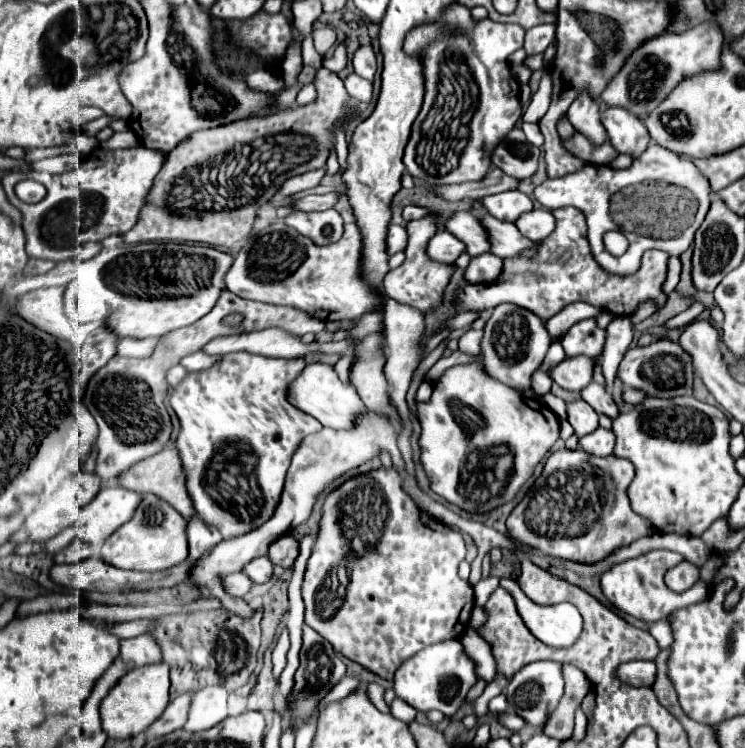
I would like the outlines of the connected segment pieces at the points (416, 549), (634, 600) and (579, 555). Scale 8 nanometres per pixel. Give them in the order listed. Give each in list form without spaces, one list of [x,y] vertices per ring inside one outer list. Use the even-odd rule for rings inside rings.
[[[380,468],[356,476],[326,496],[320,534],[308,560],[302,584],[306,624],[326,638],[344,658],[362,664],[386,680],[394,680],[394,672],[404,660],[412,658],[426,646],[444,640],[456,640],[466,632],[474,608],[474,590],[458,576],[458,564],[464,560],[464,556],[466,546],[460,532],[422,512],[402,490],[402,480],[396,470]],[[344,520],[362,524],[364,530],[376,530],[378,538],[362,540],[364,546],[354,548],[342,526]],[[340,568],[346,570],[348,584],[344,588],[334,588],[336,584],[332,584],[330,578]]]
[[[646,552],[638,558],[614,564],[610,570],[606,570],[602,574],[602,580],[600,580],[602,592],[622,612],[626,612],[638,620],[644,620],[646,624],[654,624],[678,608],[702,602],[707,598],[710,584],[702,579],[681,594],[668,590],[668,586],[664,584],[664,574],[668,572],[668,568],[680,564],[682,560],[684,560],[684,556],[678,552]]]
[[[558,450],[546,460],[544,472],[536,478],[536,482],[526,492],[522,502],[508,516],[506,522],[508,534],[514,542],[536,548],[546,556],[580,562],[580,564],[596,564],[616,548],[628,546],[634,540],[656,532],[654,526],[646,522],[646,518],[634,514],[630,508],[626,488],[630,486],[632,478],[634,478],[634,466],[628,460],[616,456],[594,458],[582,450]]]

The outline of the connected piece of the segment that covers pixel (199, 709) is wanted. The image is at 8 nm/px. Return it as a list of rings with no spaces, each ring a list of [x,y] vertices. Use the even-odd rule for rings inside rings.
[[[206,686],[196,692],[184,730],[202,732],[228,716],[228,692],[222,686]]]

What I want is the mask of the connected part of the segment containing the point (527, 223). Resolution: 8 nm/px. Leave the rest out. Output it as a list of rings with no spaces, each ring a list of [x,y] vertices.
[[[538,208],[538,210],[530,210],[522,214],[522,218],[518,218],[514,224],[522,232],[522,236],[530,238],[532,242],[538,242],[538,240],[544,240],[554,230],[556,220],[550,210]]]

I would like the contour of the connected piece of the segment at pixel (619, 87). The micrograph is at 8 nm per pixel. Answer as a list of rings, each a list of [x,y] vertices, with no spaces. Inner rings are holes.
[[[706,20],[682,34],[664,34],[652,38],[628,58],[620,74],[602,92],[600,100],[606,102],[606,106],[620,106],[644,120],[662,100],[666,100],[666,96],[670,94],[670,90],[674,90],[674,86],[678,86],[678,82],[690,78],[692,74],[720,70],[722,44],[724,34],[716,20]]]

